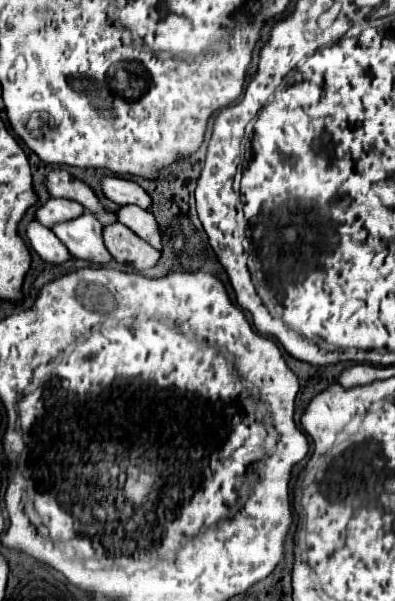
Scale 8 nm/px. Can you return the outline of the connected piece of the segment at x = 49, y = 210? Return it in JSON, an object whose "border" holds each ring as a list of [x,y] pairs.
{"border":[[[50,198],[38,212],[36,218],[40,224],[52,228],[56,222],[68,222],[72,218],[78,218],[80,214],[84,214],[84,206],[72,200],[64,200],[64,198]]]}

